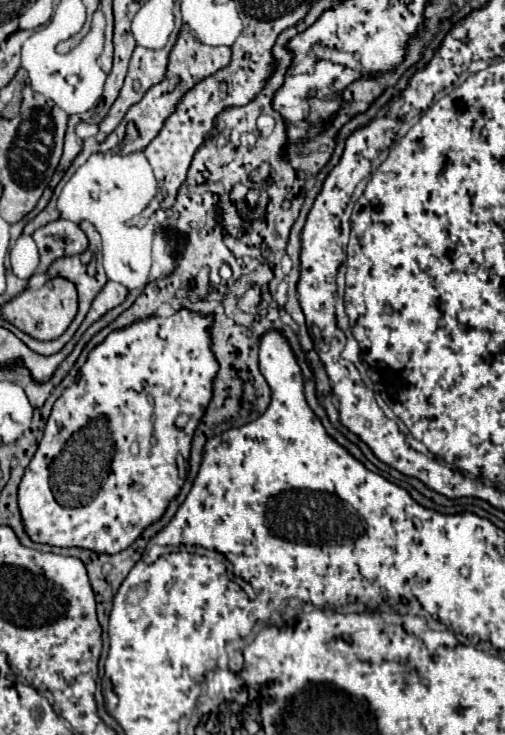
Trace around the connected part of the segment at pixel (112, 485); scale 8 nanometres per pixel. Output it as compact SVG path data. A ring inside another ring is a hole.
M182 308L178 310L172 318L158 318L158 316L152 316L152 318L144 318L144 320L138 320L126 328L120 328L120 330L114 330L110 332L104 342L100 342L96 348L90 350L88 354L88 360L84 362L84 366L80 368L80 376L76 378L76 382L72 382L64 392L62 396L54 402L54 408L52 408L52 414L48 418L48 424L46 424L46 430L44 430L44 438L40 440L38 444L38 450L36 454L32 456L28 468L26 468L26 474L20 482L20 490L18 490L18 504L20 504L20 512L22 512L22 520L24 520L24 526L26 526L26 532L28 536L34 540L34 542L40 542L40 544L50 544L50 546L60 546L60 548L66 548L66 546L78 546L78 548L88 548L88 550L96 550L100 554L116 554L116 552L122 552L126 550L150 524L154 524L156 520L162 518L162 514L166 512L170 500L174 500L186 480L186 474L188 474L188 460L190 460L190 448L192 448L192 438L194 438L194 432L196 432L196 426L200 424L204 412L206 412L206 406L210 404L212 400L212 382L218 374L218 360L212 352L212 340L210 340L210 326L214 322L214 316L206 316L206 314L200 314L200 312L192 312L188 308ZM178 416L186 416L186 424L184 428L176 428L176 418ZM132 442L138 442L140 446L140 452L134 456L130 452L130 446ZM180 456L182 456L182 462L184 462L184 472L180 476Z

